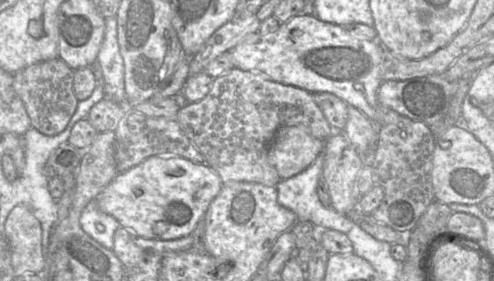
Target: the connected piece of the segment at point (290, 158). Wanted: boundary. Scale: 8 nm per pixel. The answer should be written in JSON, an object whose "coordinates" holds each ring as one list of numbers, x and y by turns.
{"coordinates":[[303,126,283,127,268,148,268,161,281,179,287,179,310,166,324,150,324,143]]}

